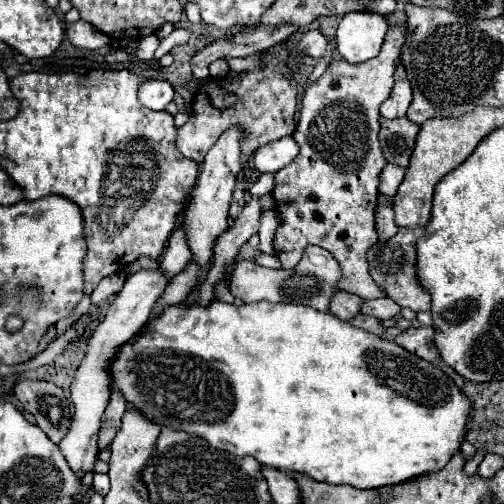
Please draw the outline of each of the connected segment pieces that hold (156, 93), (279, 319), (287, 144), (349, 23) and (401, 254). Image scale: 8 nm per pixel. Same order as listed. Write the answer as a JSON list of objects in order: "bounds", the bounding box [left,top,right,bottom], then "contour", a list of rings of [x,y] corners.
[{"bounds":[140,80,174,110],"contour":[[[146,80],[140,86],[140,102],[152,110],[164,110],[174,100],[174,88],[168,80]]]},{"bounds":[108,300,470,490],"contour":[[[212,300],[208,306],[202,306],[198,302],[166,306],[166,310],[162,310],[160,316],[144,324],[142,332],[134,340],[118,348],[114,360],[108,366],[108,374],[112,380],[112,390],[120,390],[120,394],[126,400],[126,406],[138,410],[144,418],[148,418],[158,426],[168,426],[172,430],[182,430],[192,436],[200,436],[218,450],[230,452],[238,458],[252,456],[260,464],[272,466],[282,472],[300,472],[320,482],[350,484],[360,490],[398,484],[414,476],[444,468],[464,440],[468,412],[470,412],[470,400],[456,388],[456,384],[436,364],[430,364],[410,354],[396,342],[388,342],[376,334],[360,330],[350,322],[336,318],[330,312],[318,312],[310,306],[284,304],[284,302],[280,304],[256,302],[256,304],[234,306],[234,304],[224,304],[220,300]]]},{"bounds":[254,136,300,172],"contour":[[[286,136],[258,148],[254,152],[254,166],[258,172],[278,172],[288,166],[298,152],[300,146],[296,146],[296,140],[292,136]]]},{"bounds":[336,12,388,64],"contour":[[[348,12],[340,18],[336,30],[338,50],[344,60],[358,64],[374,58],[380,52],[388,32],[388,20],[372,12]]]},{"bounds":[368,228,432,312],"contour":[[[400,228],[394,238],[388,242],[378,242],[374,248],[368,250],[368,262],[370,262],[370,274],[372,278],[388,292],[388,296],[400,304],[402,308],[410,308],[414,312],[430,310],[432,302],[428,298],[428,292],[424,286],[420,286],[418,278],[418,266],[416,266],[416,240],[424,236],[424,230],[420,228]]]}]

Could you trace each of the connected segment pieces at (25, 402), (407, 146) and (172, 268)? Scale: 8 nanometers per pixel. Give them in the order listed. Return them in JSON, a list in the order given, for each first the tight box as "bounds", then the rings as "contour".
[{"bounds":[14,380,72,444],"contour":[[[24,380],[14,386],[14,394],[24,410],[34,414],[36,424],[48,434],[48,438],[58,444],[72,422],[72,406],[62,388],[42,380]]]},{"bounds":[380,118,420,168],"contour":[[[380,118],[380,146],[382,154],[388,162],[406,168],[410,154],[414,150],[414,140],[420,126],[410,122],[408,118]]]},{"bounds":[160,226,192,278],"contour":[[[184,226],[176,228],[168,240],[168,248],[166,248],[166,256],[160,262],[160,268],[172,278],[176,276],[192,258],[192,250],[188,246],[188,236]]]}]

